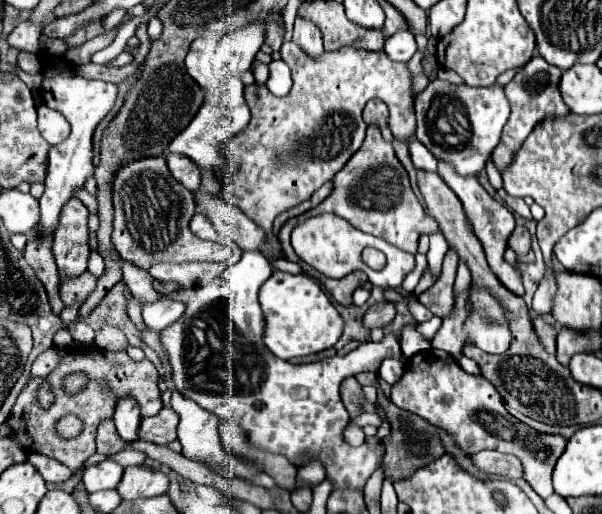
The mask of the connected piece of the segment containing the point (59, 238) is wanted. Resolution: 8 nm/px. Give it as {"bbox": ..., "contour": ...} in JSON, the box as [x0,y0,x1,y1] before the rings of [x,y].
{"bbox":[52,199,88,277],"contour":[[[70,199],[62,211],[58,231],[54,233],[52,253],[60,277],[80,275],[88,265],[88,209],[80,199]]]}

